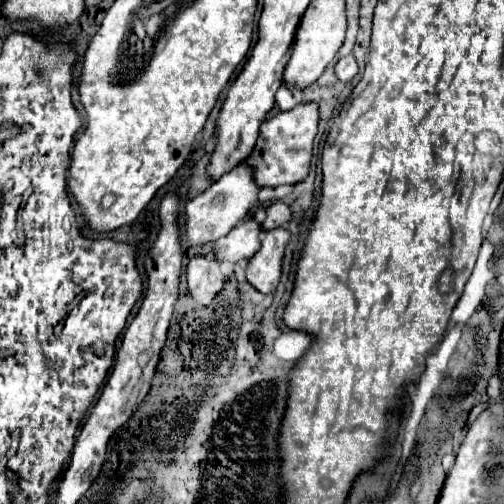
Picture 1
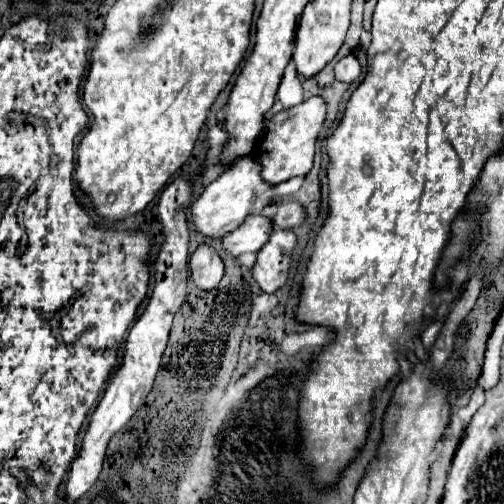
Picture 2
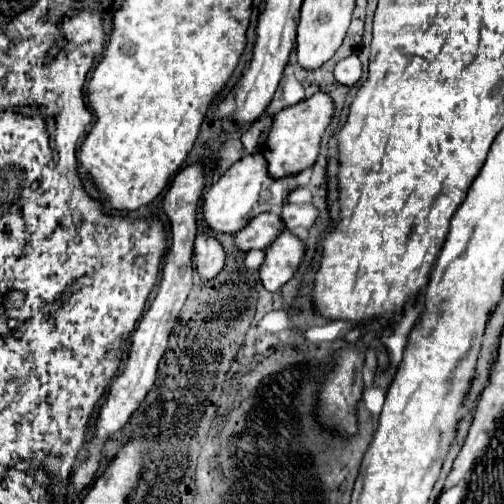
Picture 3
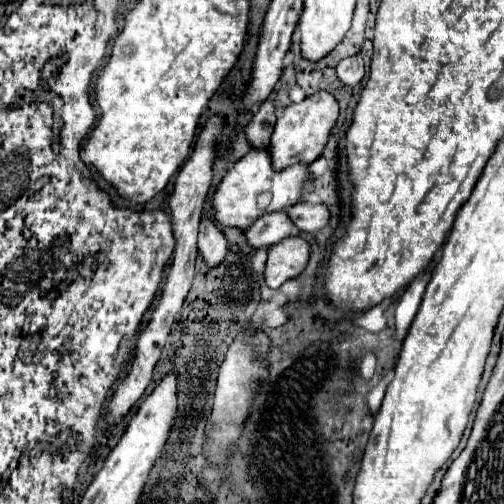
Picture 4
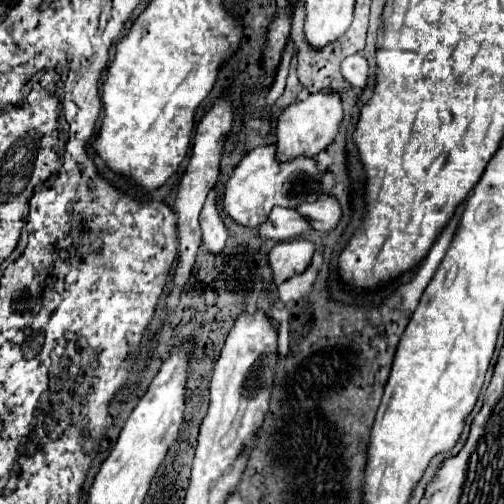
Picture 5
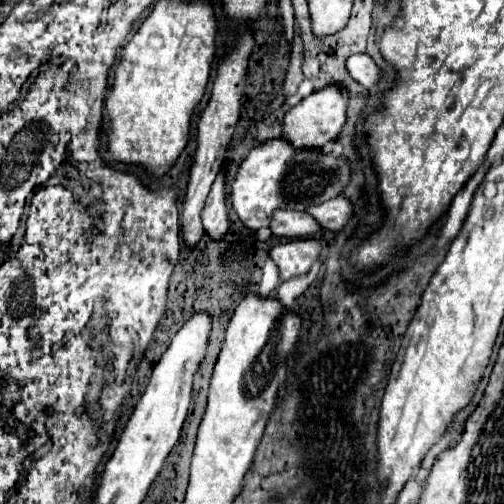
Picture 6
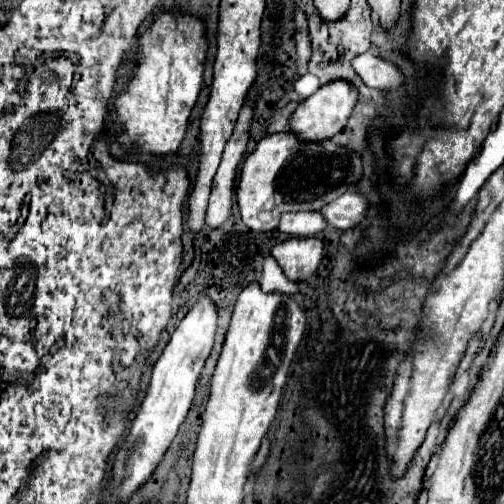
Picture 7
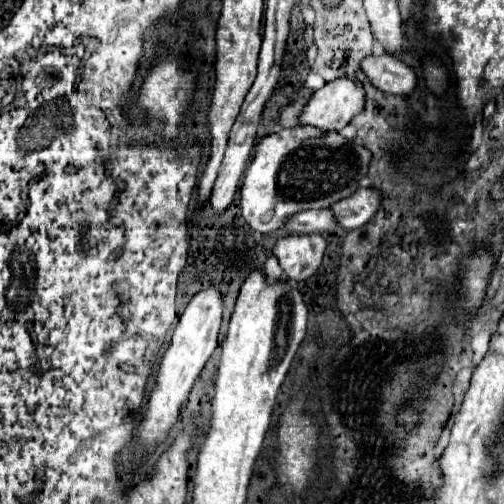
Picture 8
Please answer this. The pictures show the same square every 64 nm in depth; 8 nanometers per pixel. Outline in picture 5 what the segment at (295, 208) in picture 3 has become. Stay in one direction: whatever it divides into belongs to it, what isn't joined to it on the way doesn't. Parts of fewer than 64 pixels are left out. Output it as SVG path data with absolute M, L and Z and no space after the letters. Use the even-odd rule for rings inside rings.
M328 196L324 200L312 202L312 204L302 204L300 208L296 208L304 218L310 220L314 230L320 232L330 232L338 226L340 218L342 218L342 206L336 198Z

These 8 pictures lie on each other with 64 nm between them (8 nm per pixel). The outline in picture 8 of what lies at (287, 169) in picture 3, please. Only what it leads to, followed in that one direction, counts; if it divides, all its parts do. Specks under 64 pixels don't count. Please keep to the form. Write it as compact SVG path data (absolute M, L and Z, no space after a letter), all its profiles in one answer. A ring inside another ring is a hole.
M342 76L312 94L300 116L300 124L310 124L320 130L342 130L364 110L364 104L364 86L358 80Z

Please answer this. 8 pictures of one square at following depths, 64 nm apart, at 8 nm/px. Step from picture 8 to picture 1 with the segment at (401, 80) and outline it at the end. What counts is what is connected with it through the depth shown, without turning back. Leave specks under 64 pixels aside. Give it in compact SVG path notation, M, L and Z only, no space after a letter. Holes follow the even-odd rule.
M348 54L348 56L344 56L344 58L340 58L336 62L336 76L338 76L338 80L350 82L356 74L358 74L358 64L356 64L356 58L352 54Z

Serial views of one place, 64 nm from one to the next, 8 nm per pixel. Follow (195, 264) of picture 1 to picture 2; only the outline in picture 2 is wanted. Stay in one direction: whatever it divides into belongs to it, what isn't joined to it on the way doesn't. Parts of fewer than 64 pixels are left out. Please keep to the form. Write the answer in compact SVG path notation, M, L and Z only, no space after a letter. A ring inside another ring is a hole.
M198 244L190 258L190 272L192 280L200 290L212 290L218 286L222 274L224 274L224 262L218 254L218 250L210 244Z

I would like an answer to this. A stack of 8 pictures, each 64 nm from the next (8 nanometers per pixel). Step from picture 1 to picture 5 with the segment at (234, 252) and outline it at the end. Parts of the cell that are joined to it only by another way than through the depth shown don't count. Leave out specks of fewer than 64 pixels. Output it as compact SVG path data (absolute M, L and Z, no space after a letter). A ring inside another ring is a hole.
M274 208L268 216L268 220L258 228L258 234L264 238L272 238L276 242L292 240L302 236L304 232L310 232L312 226L304 216L300 216L296 210L290 208Z

